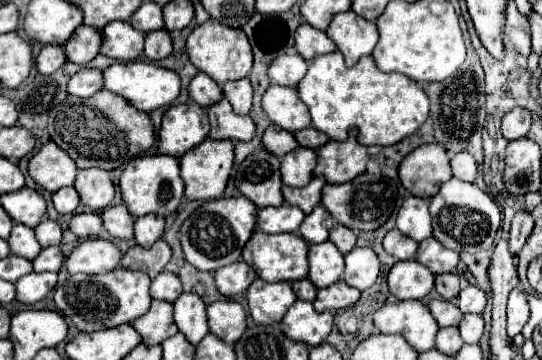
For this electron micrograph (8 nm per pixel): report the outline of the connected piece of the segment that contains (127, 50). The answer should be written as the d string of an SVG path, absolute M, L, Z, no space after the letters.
M113 21L103 29L101 53L117 61L135 61L143 55L145 33L127 21Z

